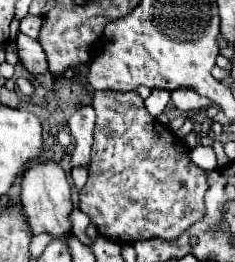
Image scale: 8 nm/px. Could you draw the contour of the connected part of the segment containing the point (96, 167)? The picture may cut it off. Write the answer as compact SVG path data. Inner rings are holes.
M97 91L91 105L97 113L95 141L91 151L89 179L79 191L79 209L89 215L99 235L115 243L133 243L149 237L177 239L187 227L201 221L205 217L203 197L209 189L207 171L191 161L191 149L183 143L183 139L175 137L171 129L159 125L157 119L151 117L139 93Z

